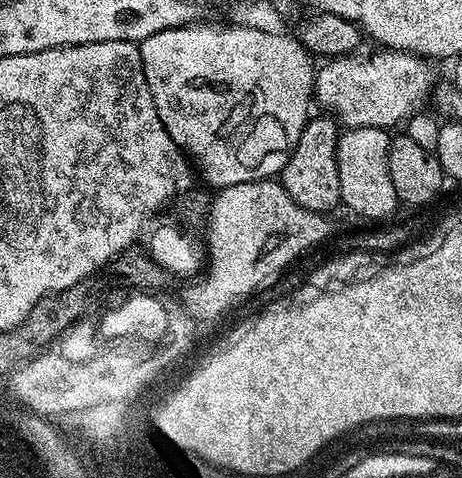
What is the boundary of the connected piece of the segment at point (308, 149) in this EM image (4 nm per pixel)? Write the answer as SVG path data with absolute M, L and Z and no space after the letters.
M320 113L320 116L309 118L302 129L302 137L298 137L298 145L290 153L286 165L281 169L278 181L302 205L311 211L332 213L335 207L341 206L340 186L338 185L338 161L336 160L336 146L342 134L335 118Z

